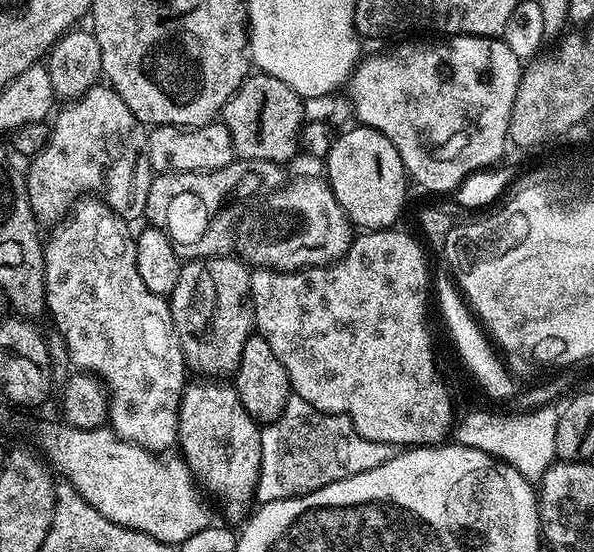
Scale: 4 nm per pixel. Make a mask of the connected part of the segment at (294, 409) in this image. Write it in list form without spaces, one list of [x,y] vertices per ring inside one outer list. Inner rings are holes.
[[[291,396],[284,412],[275,422],[265,423],[261,427],[260,436],[260,476],[254,489],[255,499],[259,503],[275,502],[299,498],[305,494],[316,492],[336,480],[344,480],[348,476],[356,476],[360,472],[368,472],[395,456],[395,447],[380,444],[376,440],[364,440],[360,432],[345,414],[326,414],[322,410],[312,408],[304,399]]]

